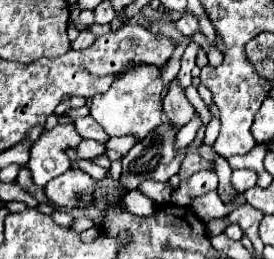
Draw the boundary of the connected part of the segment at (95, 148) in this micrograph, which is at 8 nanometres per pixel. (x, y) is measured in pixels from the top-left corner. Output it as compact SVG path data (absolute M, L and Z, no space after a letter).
M83 140L81 146L77 146L75 152L77 152L79 160L93 160L95 156L105 152L105 144L99 144L99 142L93 142L93 140Z

